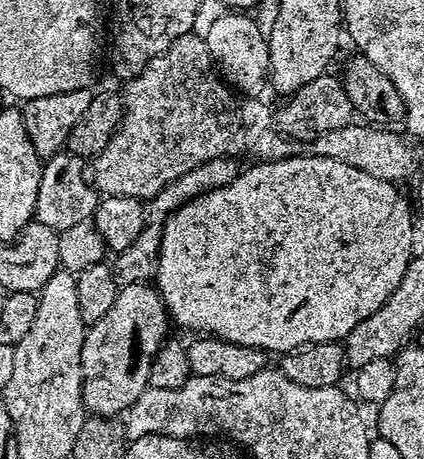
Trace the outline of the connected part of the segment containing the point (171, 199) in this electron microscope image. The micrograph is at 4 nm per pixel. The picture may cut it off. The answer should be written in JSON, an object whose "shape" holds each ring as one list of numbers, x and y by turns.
{"shape":[[230,156,213,158,193,170,189,170,189,174,181,174,181,178,169,182,169,186,165,186,156,196,146,201,145,226,141,226,141,238,137,238,129,246,125,246,125,250,118,252,113,260,113,271,120,285,148,283,155,274,155,263,159,257,159,247,161,246,161,234,167,219,185,202,189,202,202,192,207,192,211,188,220,188,233,182,233,178,237,178,240,171,241,164,238,159]]}

